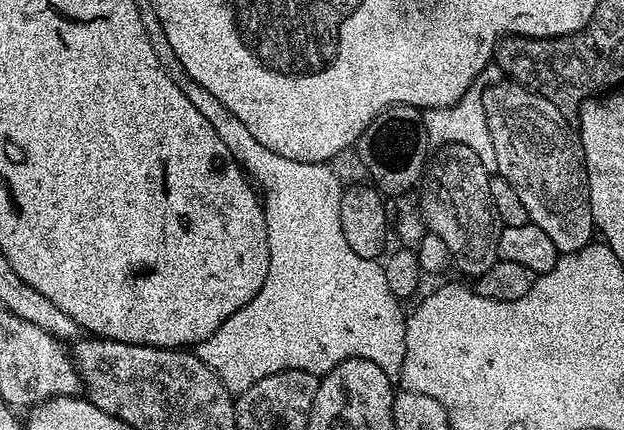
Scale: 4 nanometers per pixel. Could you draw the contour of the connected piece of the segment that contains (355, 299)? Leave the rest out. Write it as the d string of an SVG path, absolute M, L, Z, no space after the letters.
M219 110L215 116L207 118L207 122L211 122L211 126L215 126L215 134L219 134L219 138L223 138L223 142L227 142L227 150L231 150L231 154L237 159L237 163L241 165L242 169L254 181L257 179L261 183L262 189L260 188L260 191L263 193L265 221L269 227L269 265L267 266L267 278L263 282L259 294L255 294L255 298L251 298L251 302L247 302L247 306L243 306L235 314L231 314L231 318L227 318L227 322L223 322L223 326L219 326L219 330L215 330L215 334L207 337L202 344L196 345L195 355L219 377L223 386L231 394L240 394L247 391L252 384L259 382L259 378L267 378L273 372L307 371L320 378L335 366L339 366L339 362L350 360L350 358L370 360L375 362L375 366L379 366L383 370L383 374L387 374L391 378L400 377L403 358L405 357L407 312L406 309L401 309L404 308L402 301L398 300L395 294L391 294L391 286L379 282L385 274L384 263L380 259L359 258L359 254L355 254L355 250L351 250L351 246L347 246L347 238L343 238L343 226L339 218L339 206L341 205L341 193L343 191L343 183L341 184L340 178L329 169L330 165L328 163L295 162L295 158L283 158L283 154L275 154L275 150L267 150L267 146L263 146L259 142L255 142L255 138L251 138L247 126L243 126L243 122L239 122L239 118L235 118L235 114L231 114L231 110Z

